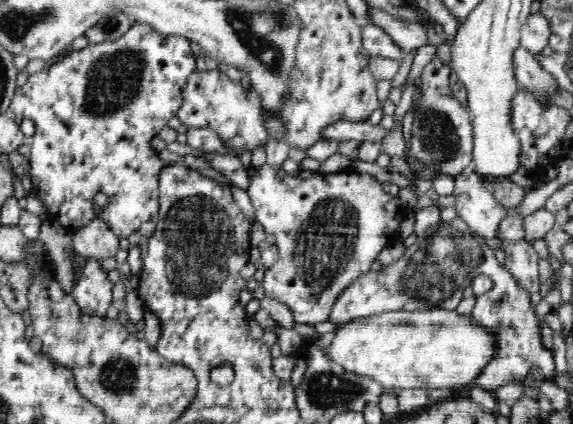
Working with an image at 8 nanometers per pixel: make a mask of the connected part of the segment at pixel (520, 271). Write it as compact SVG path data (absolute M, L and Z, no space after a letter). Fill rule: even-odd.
M525 239L504 243L504 266L513 279L521 285L528 294L540 292L539 270L537 269L540 256L535 252L532 243Z

